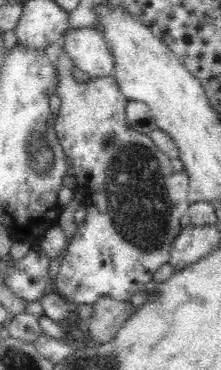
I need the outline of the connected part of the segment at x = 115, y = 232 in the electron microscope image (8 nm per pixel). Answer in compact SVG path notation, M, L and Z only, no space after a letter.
M62 39L48 44L45 51L50 63L54 66L54 76L56 76L55 92L62 102L60 114L58 114L58 117L55 119L55 131L57 132L60 146L66 153L68 164L74 168L74 177L76 180L75 188L81 194L82 205L87 210L84 221L78 224L77 231L74 233L74 236L67 246L67 251L63 256L58 274L55 277L54 290L60 293L66 303L71 304L73 307L80 304L90 304L93 306L96 300L102 296L109 296L117 301L129 301L131 296L134 296L136 293L144 292L145 284L153 280L156 270L158 270L162 264L169 263L171 244L182 228L180 225L180 218L187 214L191 205L187 197L189 188L187 174L184 171L178 172L172 168L171 158L156 148L150 135L136 132L126 123L125 107L129 100L121 93L113 74L110 76L93 78L88 82L78 82L72 76L71 72L72 68L74 68L74 64L72 60L68 58L68 55L62 47Z

